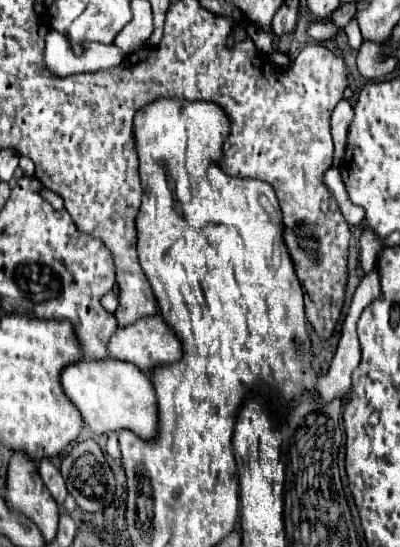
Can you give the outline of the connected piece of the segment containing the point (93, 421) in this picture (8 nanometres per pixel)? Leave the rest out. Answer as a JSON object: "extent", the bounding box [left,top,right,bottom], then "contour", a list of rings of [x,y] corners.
{"extent":[61,359,159,441],"contour":[[[81,359],[79,363],[73,363],[63,369],[61,383],[69,399],[79,407],[83,421],[91,427],[93,433],[105,435],[129,429],[145,441],[157,435],[159,413],[157,413],[155,387],[149,375],[139,371],[137,367],[115,359],[105,359],[105,361]]]}

